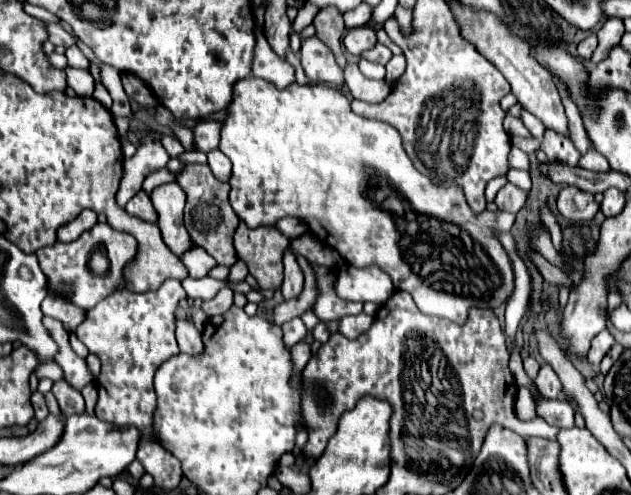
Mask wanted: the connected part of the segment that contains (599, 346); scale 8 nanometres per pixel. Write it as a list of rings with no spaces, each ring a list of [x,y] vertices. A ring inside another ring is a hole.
[[[605,329],[605,331],[601,331],[599,335],[595,335],[595,337],[593,337],[593,341],[591,341],[589,353],[587,353],[589,361],[591,361],[593,365],[599,365],[599,363],[601,363],[601,359],[605,357],[605,353],[613,347],[613,343],[615,343],[615,337],[613,337],[607,329]]]

